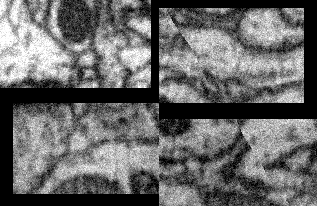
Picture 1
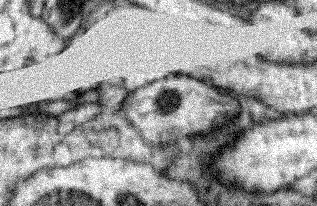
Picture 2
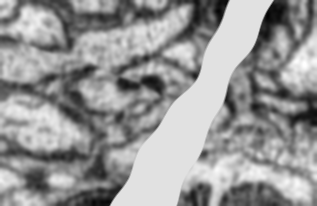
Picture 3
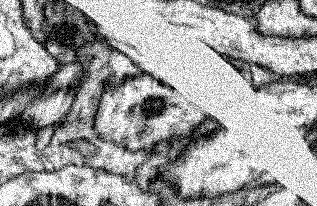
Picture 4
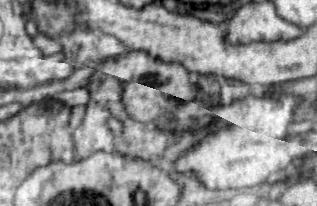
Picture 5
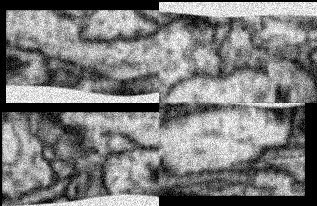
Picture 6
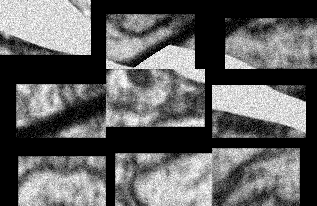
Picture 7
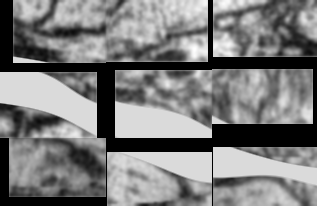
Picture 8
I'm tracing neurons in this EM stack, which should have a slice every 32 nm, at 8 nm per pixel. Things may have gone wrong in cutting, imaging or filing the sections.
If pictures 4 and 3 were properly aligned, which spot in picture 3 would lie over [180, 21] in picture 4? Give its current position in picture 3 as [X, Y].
[149, 36]

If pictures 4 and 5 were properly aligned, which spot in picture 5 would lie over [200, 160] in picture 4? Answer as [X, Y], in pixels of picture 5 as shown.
[224, 152]

